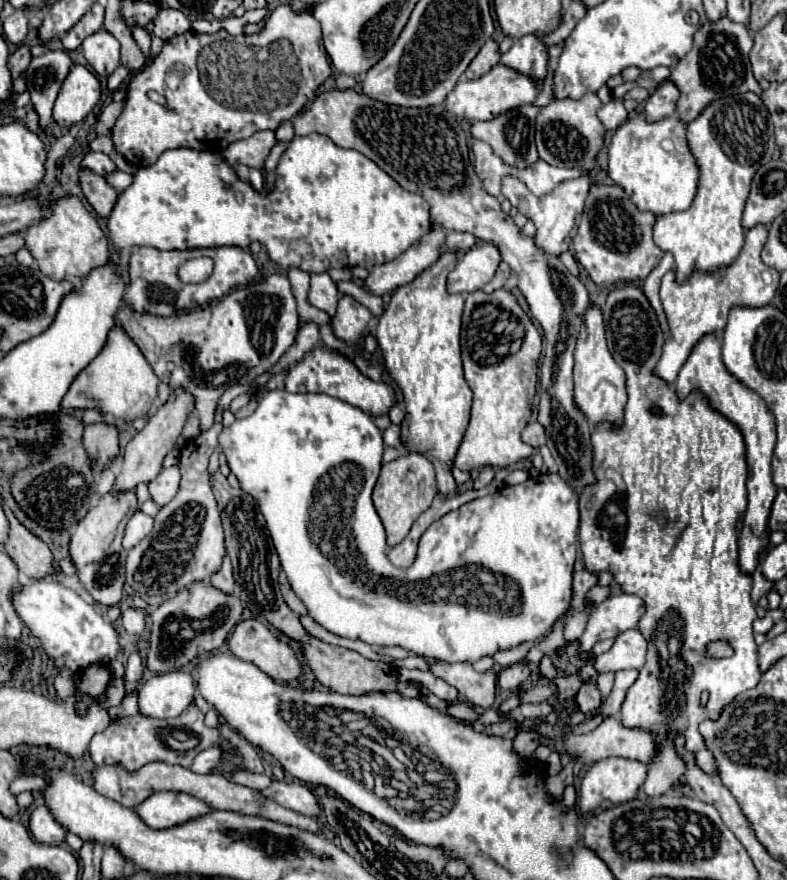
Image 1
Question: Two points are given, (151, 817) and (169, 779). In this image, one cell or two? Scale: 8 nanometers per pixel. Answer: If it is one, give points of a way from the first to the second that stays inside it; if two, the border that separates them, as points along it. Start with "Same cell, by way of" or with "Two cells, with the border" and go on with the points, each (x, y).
Two cells, with the border (136, 811), (136, 807), (139, 807), (140, 803), (144, 802), (144, 799), (162, 791), (190, 794), (206, 802), (212, 809)

